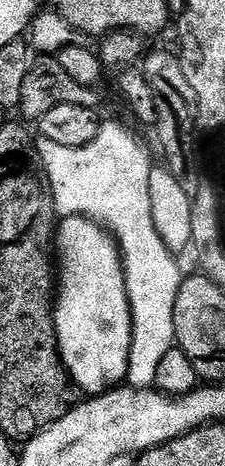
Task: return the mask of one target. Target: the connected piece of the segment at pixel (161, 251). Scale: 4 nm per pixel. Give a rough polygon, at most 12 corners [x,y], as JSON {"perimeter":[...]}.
{"perimeter":[[124,124],[39,138],[62,217],[113,232],[134,318],[126,379],[153,388],[184,271],[152,221],[149,153]]}

